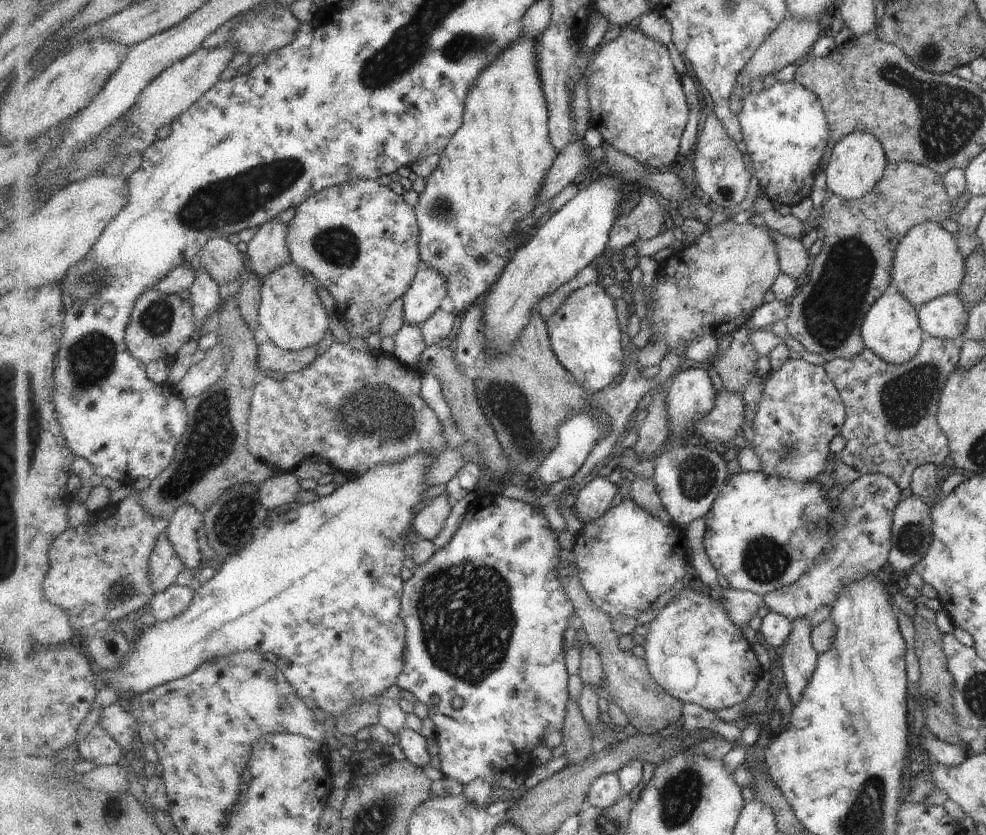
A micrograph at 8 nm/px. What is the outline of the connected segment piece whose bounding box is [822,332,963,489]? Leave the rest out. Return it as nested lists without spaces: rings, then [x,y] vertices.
[[[922,332],[915,356],[900,365],[884,363],[869,349],[849,359],[825,362],[822,367],[846,408],[837,460],[860,475],[882,474],[900,489],[909,486],[911,473],[919,465],[941,464],[948,455],[948,446],[946,436],[936,425],[935,413],[940,391],[956,368],[962,342],[962,337],[939,340]]]

